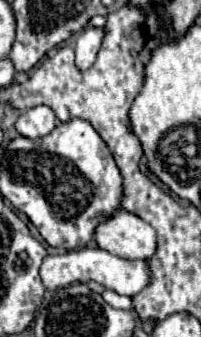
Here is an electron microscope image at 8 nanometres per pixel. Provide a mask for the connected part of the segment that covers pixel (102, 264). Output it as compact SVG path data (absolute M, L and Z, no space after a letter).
M85 247L85 249L77 249L77 251L67 251L61 255L47 255L41 263L39 275L41 275L45 289L49 289L49 291L63 289L73 283L87 283L93 279L93 281L105 285L105 289L111 289L119 295L129 295L129 297L141 293L141 289L145 289L145 285L149 283L149 277L151 277L147 261L121 259L99 247L91 247L91 249Z

